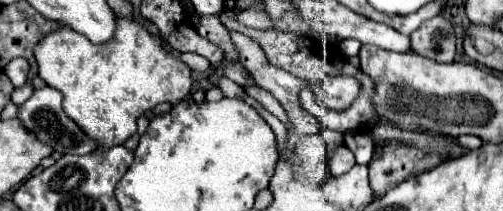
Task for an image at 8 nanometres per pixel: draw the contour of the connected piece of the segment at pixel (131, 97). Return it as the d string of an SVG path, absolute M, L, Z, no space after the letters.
M118 16L116 22L118 22L116 36L108 44L92 44L86 36L80 36L78 32L62 26L60 30L42 38L40 44L34 48L34 56L40 68L40 78L48 86L62 92L64 112L70 116L70 120L74 120L80 126L84 134L88 134L98 144L98 150L124 144L136 132L136 120L140 116L144 116L146 112L152 112L158 104L164 104L164 102L178 104L190 94L190 86L192 86L190 68L184 62L170 56L164 50L162 42L154 38L152 34L148 34L138 24L138 20Z

